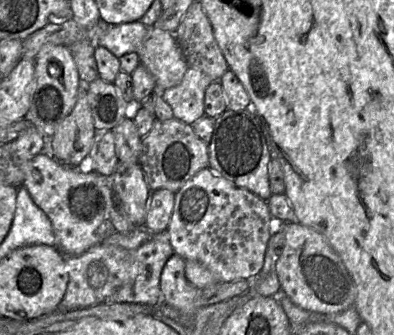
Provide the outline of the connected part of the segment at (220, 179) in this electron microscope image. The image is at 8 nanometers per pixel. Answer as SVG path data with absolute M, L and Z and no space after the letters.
M209 167L175 193L167 228L175 254L206 267L218 282L254 280L261 271L270 237L271 214L265 200L241 189Z

